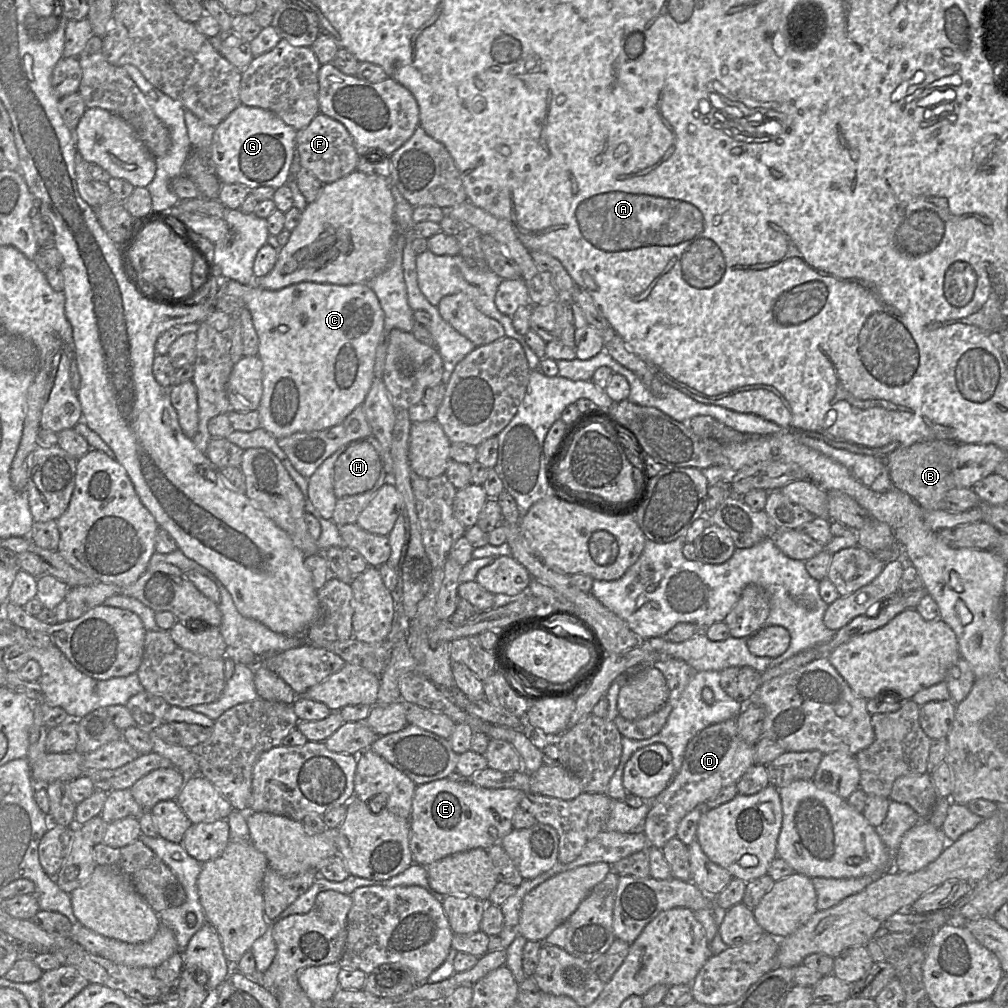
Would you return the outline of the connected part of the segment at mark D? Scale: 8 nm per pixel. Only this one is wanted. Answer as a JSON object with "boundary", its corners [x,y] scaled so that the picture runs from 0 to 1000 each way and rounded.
{"boundary":[[[730,713],[707,718],[694,725],[681,740],[675,764],[662,781],[645,795],[638,825],[644,839],[657,842],[668,830],[675,814],[691,799],[710,790],[717,782],[730,779],[747,760],[748,739],[740,737],[732,728]]]}

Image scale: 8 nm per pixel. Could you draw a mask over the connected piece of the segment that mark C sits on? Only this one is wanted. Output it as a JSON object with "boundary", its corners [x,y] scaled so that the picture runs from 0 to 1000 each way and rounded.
{"boundary":[[[219,276],[218,284],[216,292],[223,292],[223,293],[231,293],[238,296],[243,305],[245,305],[250,313],[251,321],[254,326],[256,335],[257,335],[257,348],[256,353],[259,355],[261,359],[261,392],[258,398],[258,402],[256,404],[256,409],[258,412],[258,420],[259,424],[261,424],[264,428],[270,431],[274,435],[280,435],[284,433],[288,433],[295,429],[307,429],[307,428],[319,428],[321,426],[327,425],[335,420],[337,420],[341,415],[349,409],[351,405],[358,402],[361,399],[361,396],[367,386],[369,378],[371,376],[371,359],[372,359],[372,352],[373,352],[373,345],[376,340],[377,334],[381,328],[381,311],[377,304],[376,298],[370,288],[366,285],[364,281],[353,281],[347,283],[335,283],[335,282],[327,282],[327,281],[314,281],[314,280],[298,280],[294,282],[287,283],[285,285],[275,287],[275,288],[268,288],[263,287],[260,285],[255,285],[250,282],[240,282],[236,279],[233,279],[228,276]]]}

